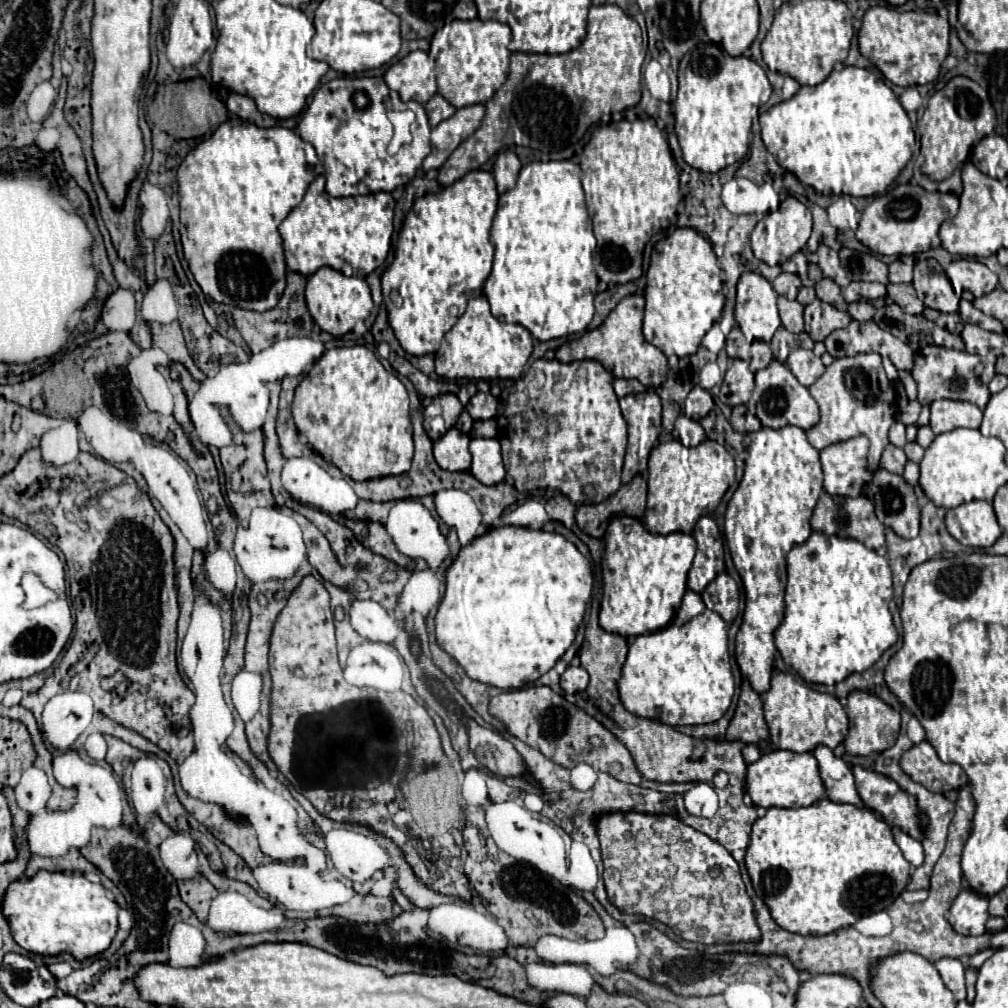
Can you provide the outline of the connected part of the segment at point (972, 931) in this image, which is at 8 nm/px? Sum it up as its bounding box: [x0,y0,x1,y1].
[948,890,988,936]

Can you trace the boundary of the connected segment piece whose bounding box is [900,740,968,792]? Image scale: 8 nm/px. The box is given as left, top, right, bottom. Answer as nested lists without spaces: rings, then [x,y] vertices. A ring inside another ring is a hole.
[[[926,740],[904,752],[900,766],[914,782],[922,784],[930,792],[948,792],[962,788],[968,782],[966,772],[958,764],[942,762],[932,744]]]

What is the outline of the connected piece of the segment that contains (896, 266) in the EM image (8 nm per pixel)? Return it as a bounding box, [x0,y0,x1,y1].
[890,260,912,282]

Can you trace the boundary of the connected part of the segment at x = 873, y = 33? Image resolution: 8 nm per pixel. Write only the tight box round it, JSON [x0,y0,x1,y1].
[858,6,948,86]

